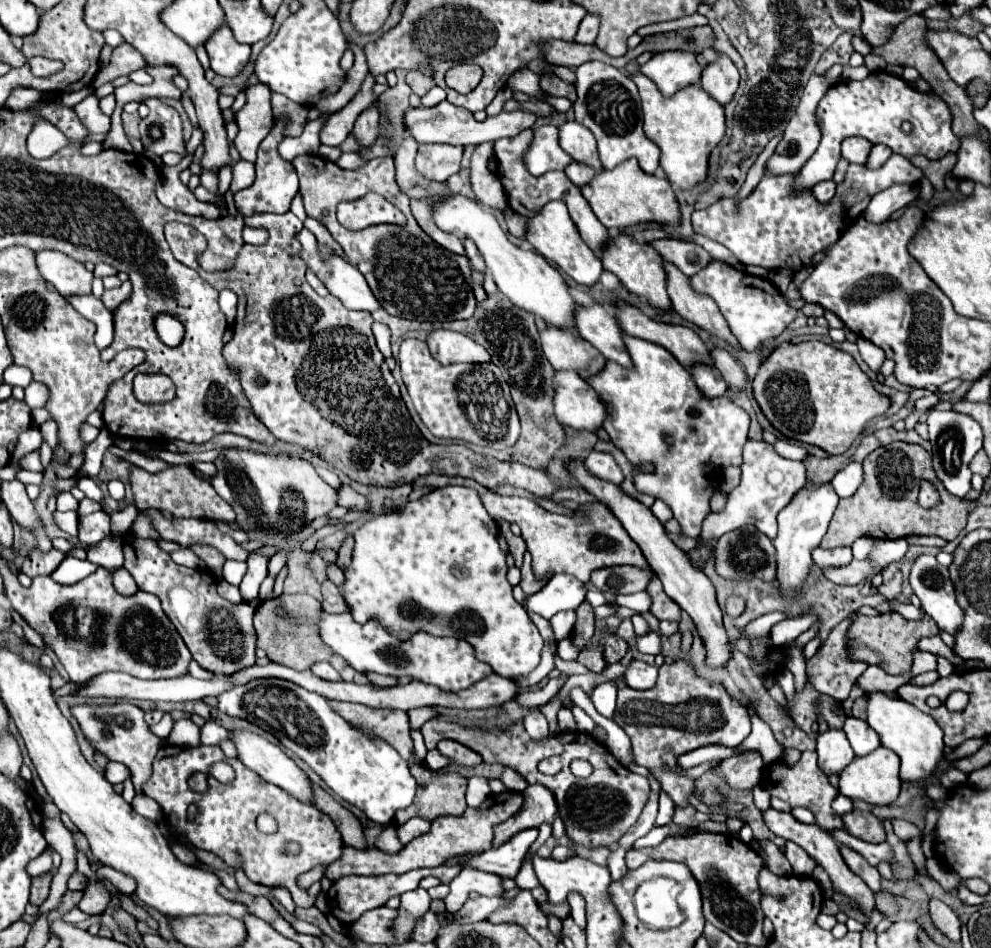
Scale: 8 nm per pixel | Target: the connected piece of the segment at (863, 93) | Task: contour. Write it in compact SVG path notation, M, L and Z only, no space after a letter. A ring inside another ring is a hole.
M884 70L868 74L862 82L840 82L832 86L818 104L818 124L822 140L812 158L798 172L798 184L812 190L818 182L830 180L838 158L840 142L848 136L862 136L872 144L886 144L892 152L902 156L922 154L928 160L940 160L948 152L960 148L960 140L952 132L952 112L948 104L936 94L922 94L906 80ZM902 122L910 122L912 130L904 132Z

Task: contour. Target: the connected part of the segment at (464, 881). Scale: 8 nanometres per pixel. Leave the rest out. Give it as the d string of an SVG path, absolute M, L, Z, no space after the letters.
M464 866L462 872L450 882L450 894L444 898L446 910L452 910L452 914L458 912L468 900L470 892L478 892L484 896L500 896L504 890L500 886L500 876L472 866Z

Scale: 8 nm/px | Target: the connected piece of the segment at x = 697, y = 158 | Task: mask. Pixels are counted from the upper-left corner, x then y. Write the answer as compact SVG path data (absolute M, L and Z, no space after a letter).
M634 74L630 78L640 90L644 132L652 142L660 146L662 150L660 166L666 170L670 184L674 188L686 190L704 182L708 172L708 156L712 148L724 138L724 130L726 130L724 108L718 102L714 102L710 94L704 94L700 84L684 86L682 90L678 90L678 94L666 98L658 92L654 82L644 74Z

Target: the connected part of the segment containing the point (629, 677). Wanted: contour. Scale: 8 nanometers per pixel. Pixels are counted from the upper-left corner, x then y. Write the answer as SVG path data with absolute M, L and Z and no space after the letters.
M636 658L630 660L630 664L626 666L626 672L624 672L626 684L630 688L636 688L636 690L648 690L650 686L654 686L656 676L658 676L658 666L646 664L646 662L636 660Z

